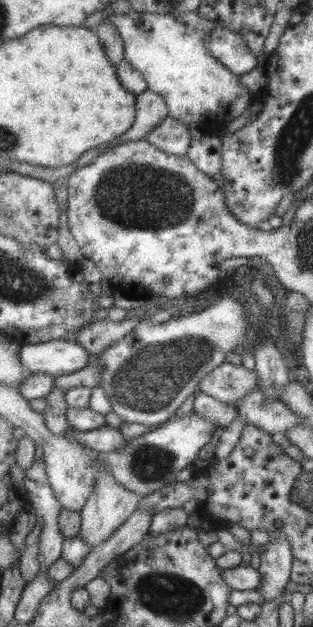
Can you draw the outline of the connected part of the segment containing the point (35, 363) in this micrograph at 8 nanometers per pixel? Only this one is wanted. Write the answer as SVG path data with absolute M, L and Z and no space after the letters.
M56 339L36 345L21 344L18 360L27 375L47 373L61 376L89 363L91 355L72 340Z

